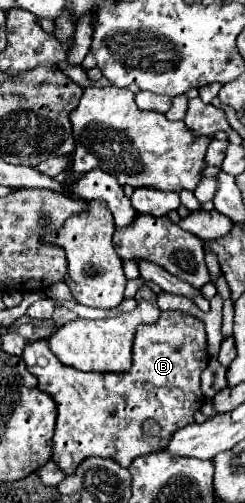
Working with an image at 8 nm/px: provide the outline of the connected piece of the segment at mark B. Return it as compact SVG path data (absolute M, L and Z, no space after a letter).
M161 311L153 325L139 325L133 339L133 365L125 373L85 373L57 361L49 351L47 341L29 343L23 351L23 361L31 375L37 377L37 389L53 397L57 405L57 425L53 435L53 461L65 475L73 475L85 457L105 457L129 467L135 457L163 451L169 437L195 421L195 411L201 409L205 397L199 387L199 375L209 363L205 323L183 311Z

